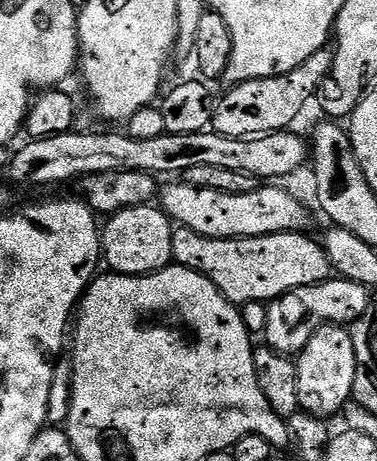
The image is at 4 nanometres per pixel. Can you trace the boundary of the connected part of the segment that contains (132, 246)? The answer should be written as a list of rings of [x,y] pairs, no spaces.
[[[159,205],[135,206],[111,215],[102,226],[102,258],[114,274],[156,274],[173,265],[174,223]]]

